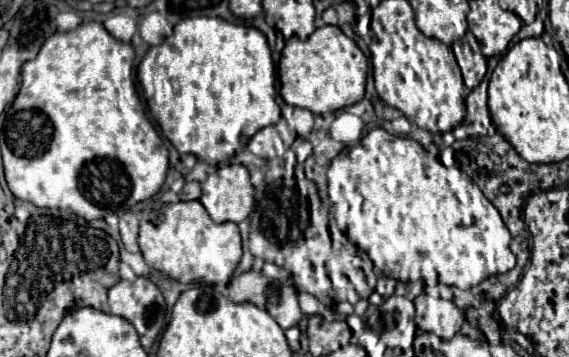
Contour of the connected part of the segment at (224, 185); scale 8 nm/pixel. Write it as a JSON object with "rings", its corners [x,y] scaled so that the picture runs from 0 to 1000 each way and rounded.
{"rings":[[[395,462],[364,496],[350,557],[378,625],[424,625],[445,591],[445,518],[427,462]]]}

